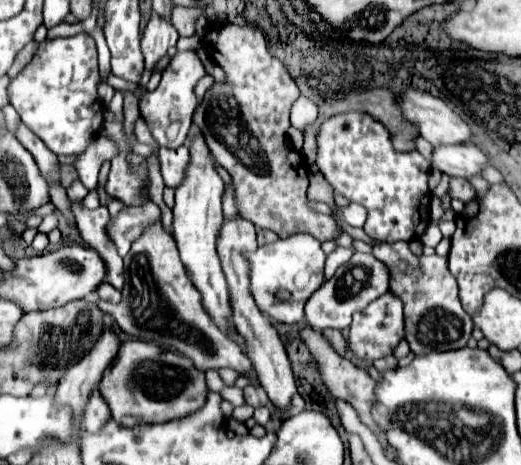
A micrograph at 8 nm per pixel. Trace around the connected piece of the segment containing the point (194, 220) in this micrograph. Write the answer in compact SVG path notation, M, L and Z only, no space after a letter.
M203 136L191 138L189 150L191 150L191 164L189 164L189 172L187 172L187 182L183 182L183 186L179 186L175 190L173 236L175 236L175 242L177 242L181 262L187 268L193 286L201 294L203 308L213 318L213 322L235 344L241 346L243 354L247 356L247 340L239 334L239 330L233 324L231 294L229 294L229 286L227 286L225 274L223 274L221 264L219 264L219 256L215 252L215 236L219 234L219 224L223 222L221 196L223 196L223 190L225 190L225 182L215 172L215 162L211 160L211 154L207 152L207 144L203 144Z

